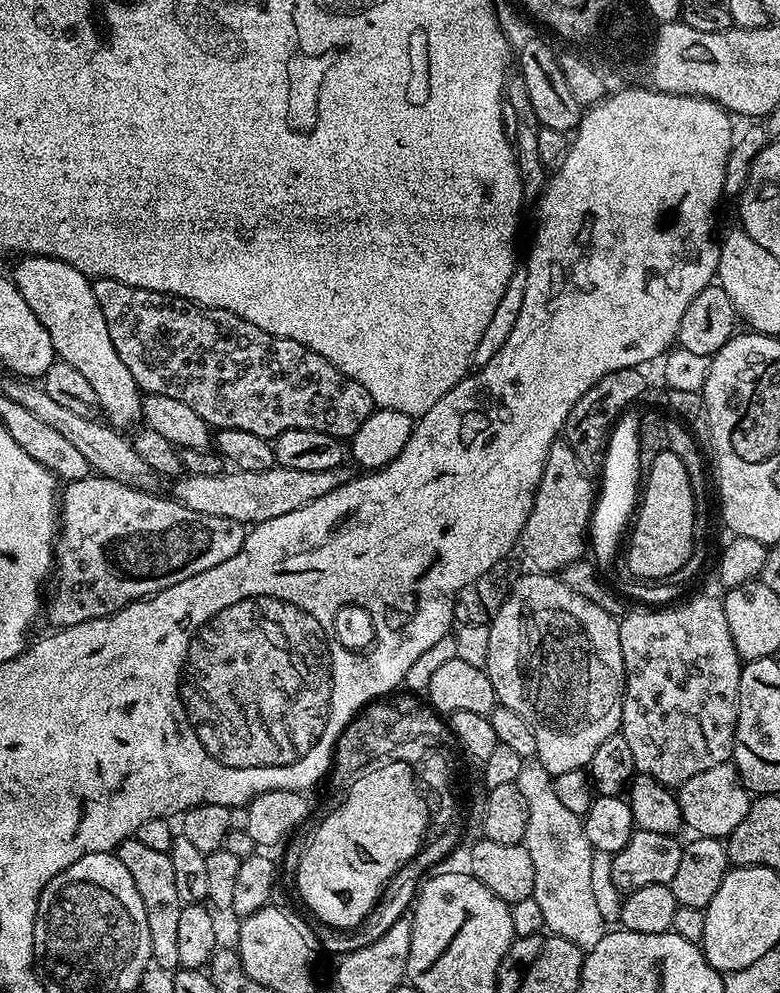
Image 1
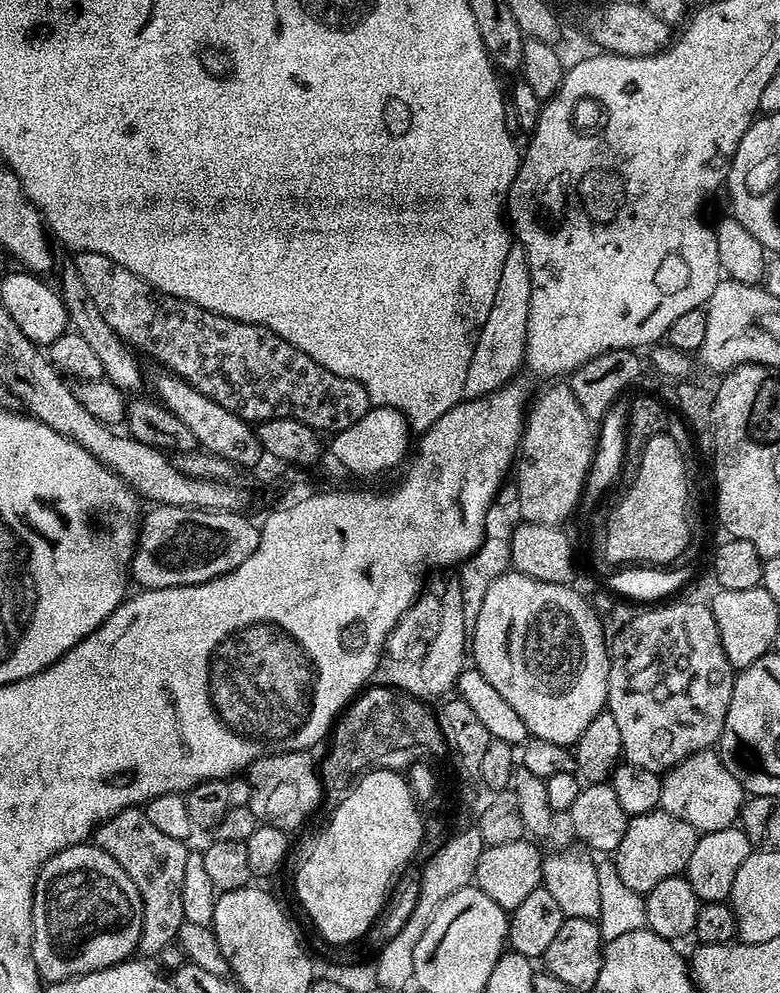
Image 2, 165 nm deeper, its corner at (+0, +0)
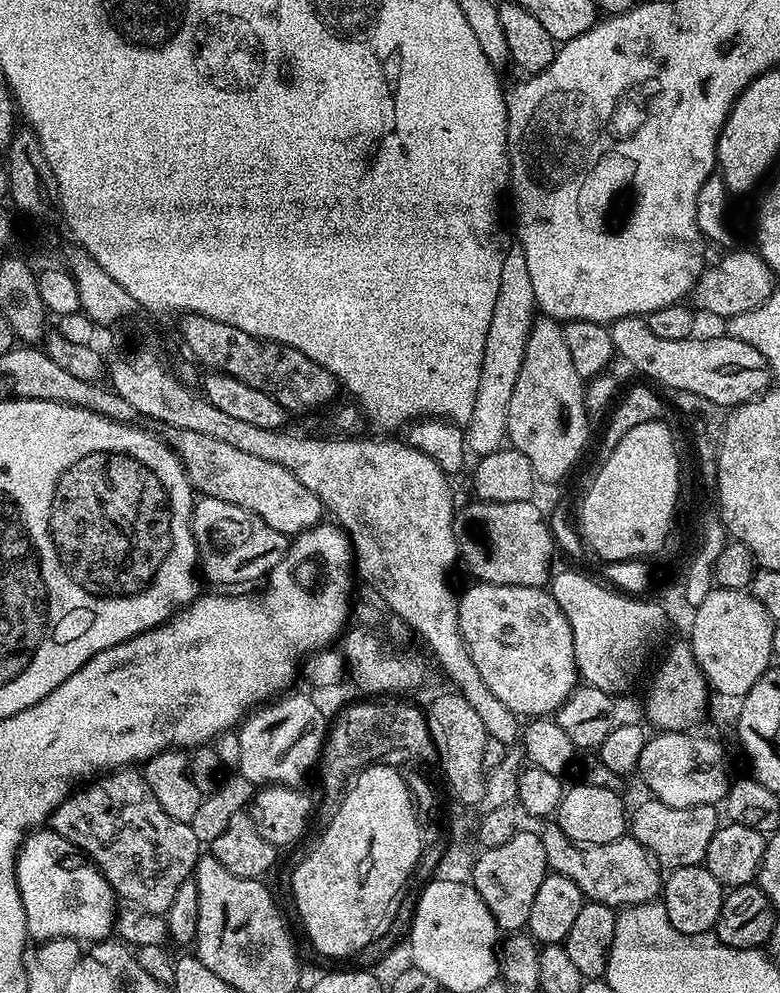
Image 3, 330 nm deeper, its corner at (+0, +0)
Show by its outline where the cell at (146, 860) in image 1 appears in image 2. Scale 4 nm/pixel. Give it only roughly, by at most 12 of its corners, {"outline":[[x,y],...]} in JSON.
{"outline":[[143,807],[98,825],[94,843],[142,898],[139,955],[159,957],[184,925],[190,848]]}

